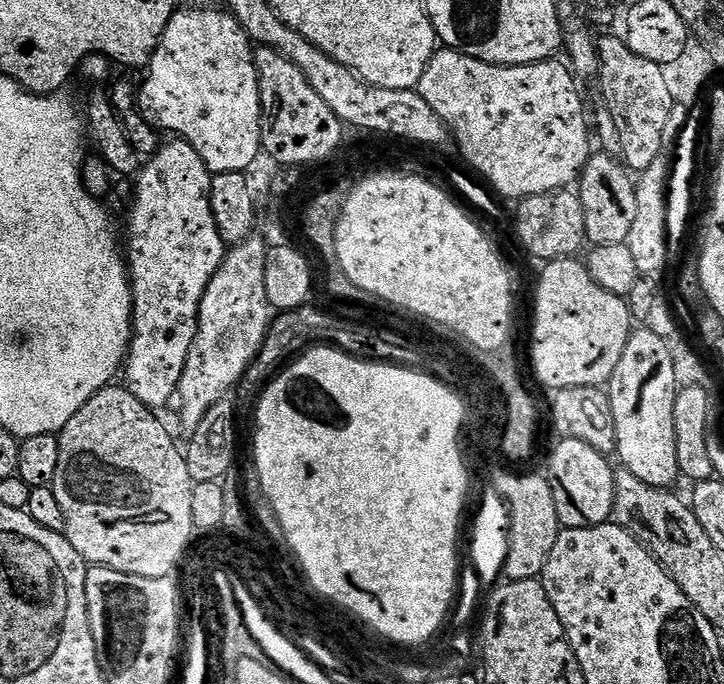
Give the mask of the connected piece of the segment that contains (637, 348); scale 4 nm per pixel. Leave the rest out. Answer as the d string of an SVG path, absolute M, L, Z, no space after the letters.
M644 326L642 327L642 329L635 329L631 333L626 350L623 351L622 358L619 360L618 366L614 368L614 374L610 377L606 385L610 410L614 414L614 430L616 431L615 455L617 457L620 456L621 462L624 463L625 470L628 471L625 473L627 473L632 480L650 488L662 488L668 490L673 487L671 484L674 483L675 480L679 481L681 479L680 467L678 466L678 450L676 449L676 439L674 438L674 402L677 401L679 387L676 382L674 365L670 352L668 351L667 342L665 342L661 333Z

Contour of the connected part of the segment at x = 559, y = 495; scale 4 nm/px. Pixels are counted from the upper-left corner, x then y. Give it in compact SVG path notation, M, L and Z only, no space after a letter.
M567 438L552 452L546 475L554 494L555 510L563 529L587 528L594 524L607 524L618 504L618 480L612 477L609 457L581 440Z

